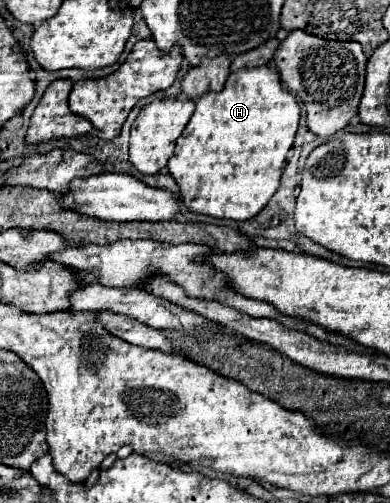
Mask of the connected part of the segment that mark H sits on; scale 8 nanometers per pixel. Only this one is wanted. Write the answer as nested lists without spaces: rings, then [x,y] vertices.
[[[254,66],[232,72],[220,92],[202,94],[196,102],[196,110],[190,122],[176,140],[174,156],[168,160],[168,170],[180,186],[184,206],[192,212],[214,218],[248,220],[256,216],[278,190],[286,152],[292,148],[298,120],[300,108],[294,96],[284,90],[280,74],[270,66]]]

